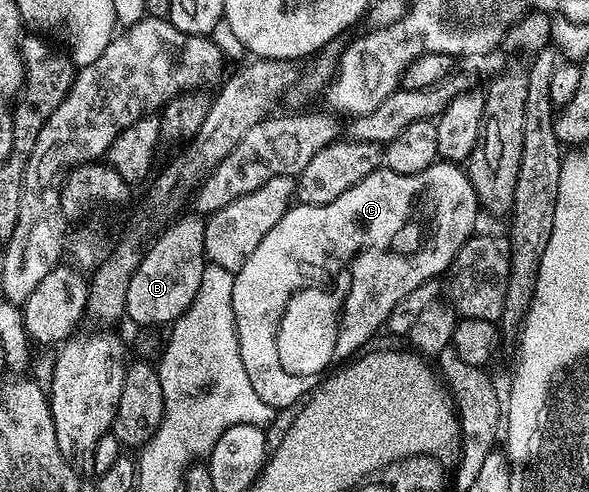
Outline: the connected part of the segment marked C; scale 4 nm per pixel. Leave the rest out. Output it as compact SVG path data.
M445 160L435 161L419 174L397 174L385 168L371 169L355 186L349 186L343 194L330 202L320 202L315 206L291 205L290 209L284 212L284 216L280 216L278 223L266 233L264 240L260 240L260 244L256 244L256 248L246 257L244 264L234 274L232 284L230 306L234 310L234 329L238 332L238 354L242 357L246 381L253 397L257 401L259 398L266 406L290 406L294 401L299 401L298 378L317 379L327 369L325 366L333 360L337 350L351 353L350 355L361 351L365 347L362 345L381 326L383 329L387 325L390 313L396 308L396 304L400 304L400 300L404 300L404 296L408 296L408 292L420 288L420 284L424 284L429 278L438 278L450 270L458 249L468 241L479 225L479 211L476 192L473 191L465 169L453 161Z

